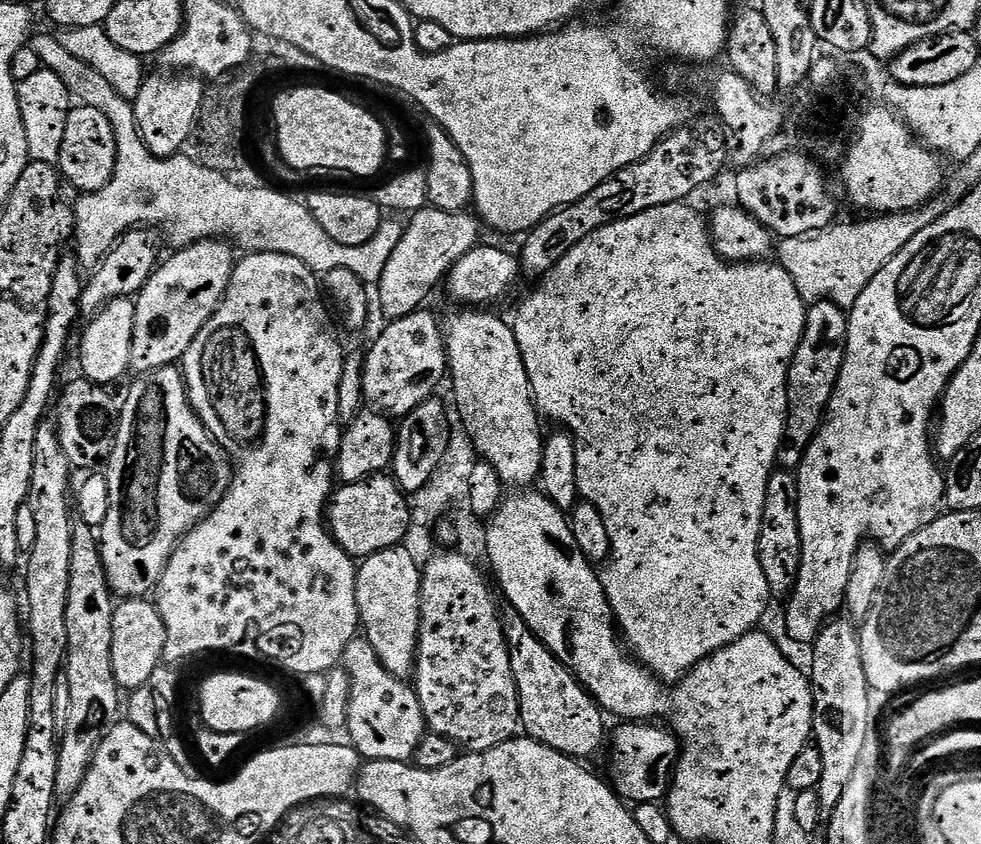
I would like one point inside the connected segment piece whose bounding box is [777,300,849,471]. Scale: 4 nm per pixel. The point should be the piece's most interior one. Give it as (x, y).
(816, 366)

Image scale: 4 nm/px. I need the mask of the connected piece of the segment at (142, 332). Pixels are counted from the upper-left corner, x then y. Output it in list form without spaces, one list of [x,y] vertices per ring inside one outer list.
[[[220,238],[199,240],[196,244],[189,244],[186,248],[173,251],[173,256],[169,260],[167,257],[153,272],[152,277],[144,284],[143,290],[135,297],[134,338],[130,354],[133,373],[143,374],[183,361],[186,350],[190,350],[198,330],[206,326],[206,322],[216,313],[228,293],[228,283],[238,259],[237,253],[232,253],[231,247],[233,248],[231,243]]]

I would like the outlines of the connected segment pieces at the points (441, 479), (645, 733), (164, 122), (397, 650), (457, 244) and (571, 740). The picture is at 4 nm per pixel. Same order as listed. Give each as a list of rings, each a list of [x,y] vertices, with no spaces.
[[[455,423],[449,431],[447,452],[444,455],[444,463],[439,471],[432,476],[430,482],[422,486],[422,489],[412,494],[412,506],[417,515],[422,514],[426,522],[433,520],[435,514],[440,514],[448,509],[459,510],[458,522],[456,521],[456,548],[464,557],[477,562],[483,561],[488,554],[489,538],[487,525],[478,519],[470,506],[470,470],[477,463],[478,453],[474,446],[470,432],[464,424]]]
[[[656,722],[617,723],[616,737],[611,737],[612,777],[610,783],[617,796],[633,805],[660,802],[672,787],[677,760],[680,759],[680,741],[667,727],[659,728]]]
[[[164,74],[168,76],[149,75],[144,81],[144,85],[138,91],[136,100],[132,101],[134,118],[138,122],[140,137],[146,142],[150,154],[155,156],[174,156],[181,151],[184,143],[193,139],[196,125],[200,119],[200,114],[206,99],[206,84],[203,79],[192,74]]]
[[[397,546],[378,550],[378,554],[367,556],[356,573],[356,597],[363,635],[374,646],[374,654],[390,670],[390,674],[401,678],[413,675],[416,666],[416,650],[420,647],[420,578],[421,565],[416,565],[408,546]]]
[[[434,207],[423,208],[417,212],[411,213],[410,219],[404,224],[404,233],[402,234],[402,242],[398,242],[397,249],[394,250],[394,254],[390,254],[390,262],[386,262],[386,270],[382,270],[382,278],[378,285],[378,291],[380,291],[380,304],[384,307],[385,317],[395,318],[397,316],[408,316],[411,312],[423,309],[424,304],[428,300],[428,295],[435,290],[436,287],[441,287],[442,281],[447,277],[448,271],[454,266],[454,262],[458,262],[458,258],[462,258],[464,254],[471,250],[471,248],[477,247],[481,243],[482,237],[480,237],[480,228],[482,224],[479,219],[471,211],[465,210],[462,212],[447,212],[446,210],[438,210]]]
[[[515,608],[503,609],[504,633],[510,650],[510,664],[520,698],[520,722],[527,739],[558,750],[563,756],[585,758],[605,747],[606,713],[577,680],[572,671],[530,630]]]

